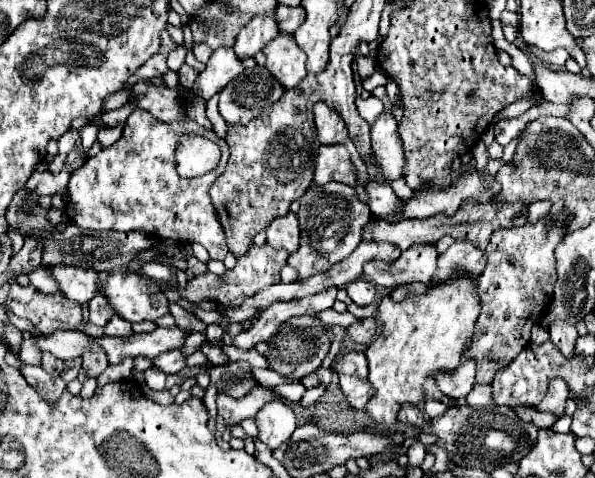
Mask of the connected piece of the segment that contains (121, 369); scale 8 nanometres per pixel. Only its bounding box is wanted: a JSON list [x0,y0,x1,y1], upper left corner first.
[97,357,134,389]

